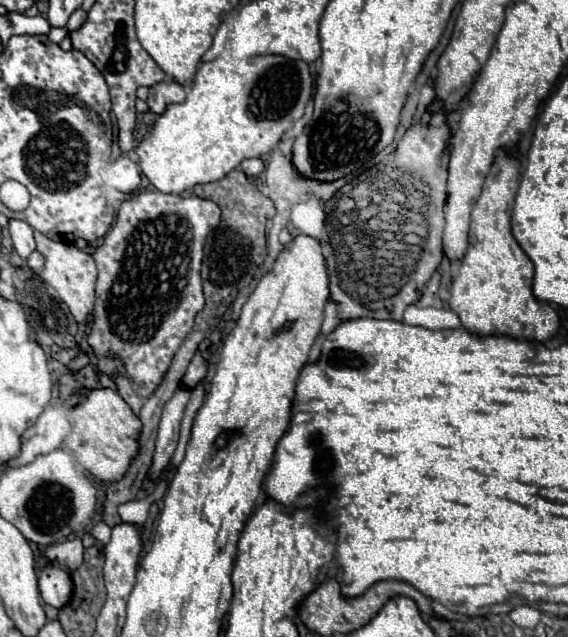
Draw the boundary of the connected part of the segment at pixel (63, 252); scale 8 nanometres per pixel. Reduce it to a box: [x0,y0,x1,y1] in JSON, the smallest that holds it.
[34,232,96,322]

